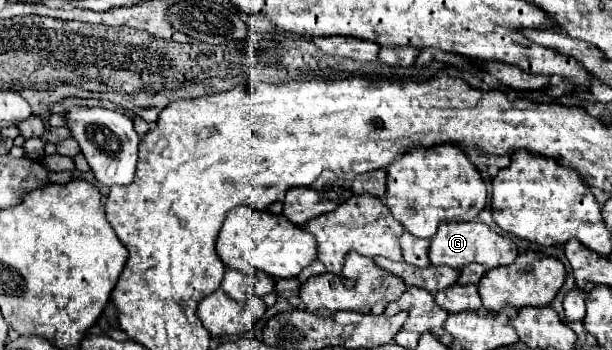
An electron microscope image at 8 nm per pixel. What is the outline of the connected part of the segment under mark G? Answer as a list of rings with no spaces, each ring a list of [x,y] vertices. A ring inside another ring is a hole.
[[[468,221],[468,223],[440,223],[436,235],[430,241],[430,263],[432,265],[448,265],[454,269],[462,269],[468,263],[480,263],[486,269],[500,267],[500,265],[510,265],[518,257],[518,245],[514,243],[512,237],[500,235],[492,231],[484,223]]]

